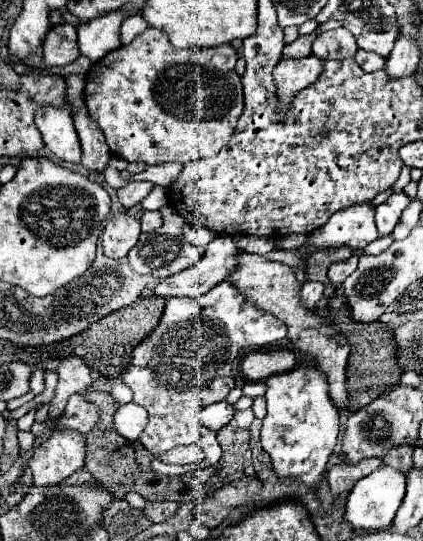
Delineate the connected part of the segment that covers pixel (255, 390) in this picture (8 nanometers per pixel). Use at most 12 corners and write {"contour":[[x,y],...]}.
{"contour":[[263,381],[245,383],[243,395],[259,397],[265,393],[267,385]]}

